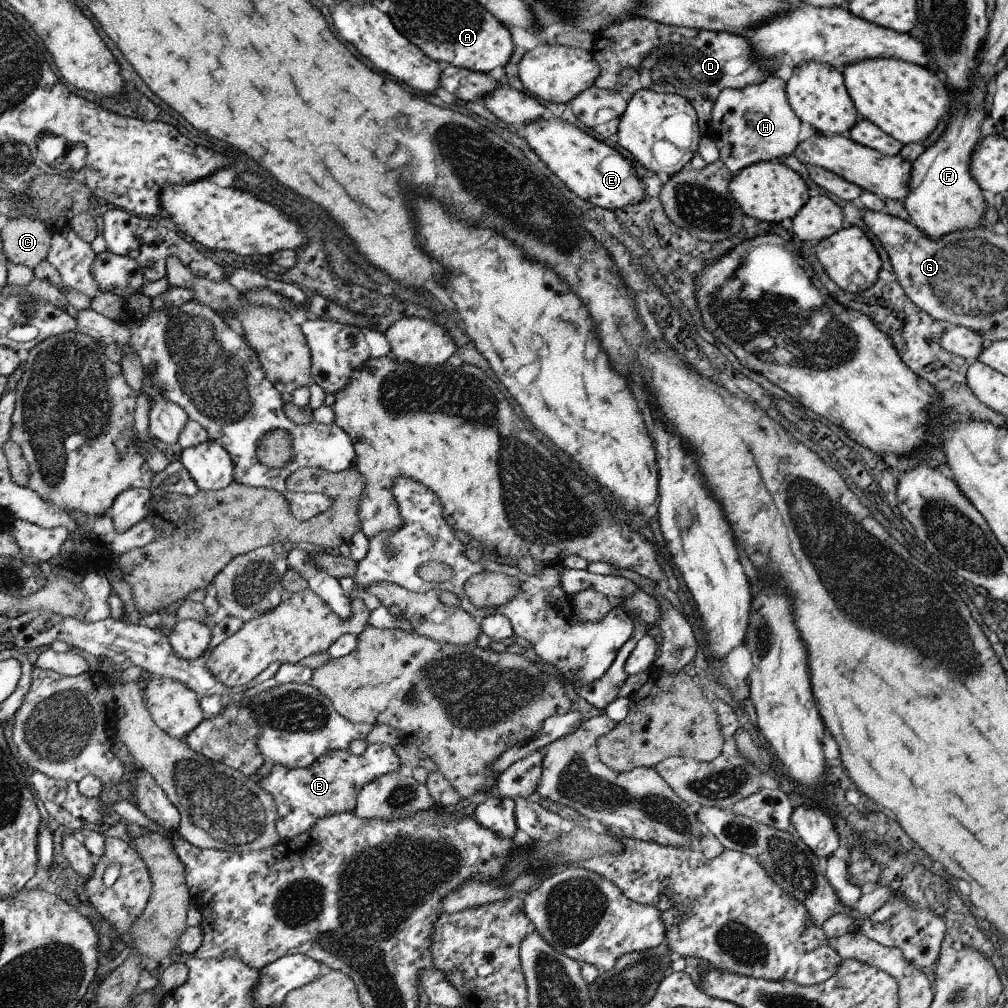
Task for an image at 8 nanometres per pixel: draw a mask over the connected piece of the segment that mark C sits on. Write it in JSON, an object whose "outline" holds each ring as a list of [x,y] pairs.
{"outline":[[[31,215],[8,217],[2,229],[3,253],[12,264],[36,268],[46,260],[51,250],[50,232],[42,218]]]}

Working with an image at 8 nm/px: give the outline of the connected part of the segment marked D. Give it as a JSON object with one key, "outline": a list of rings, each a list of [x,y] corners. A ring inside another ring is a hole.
{"outline":[[[640,16],[628,17],[606,30],[599,30],[591,54],[600,66],[600,74],[594,82],[598,88],[622,92],[626,102],[640,89],[683,96],[692,103],[707,133],[714,102],[722,90],[740,90],[773,76],[764,62],[754,58],[745,36],[666,26]],[[624,70],[630,70],[630,74],[624,76]]]}

